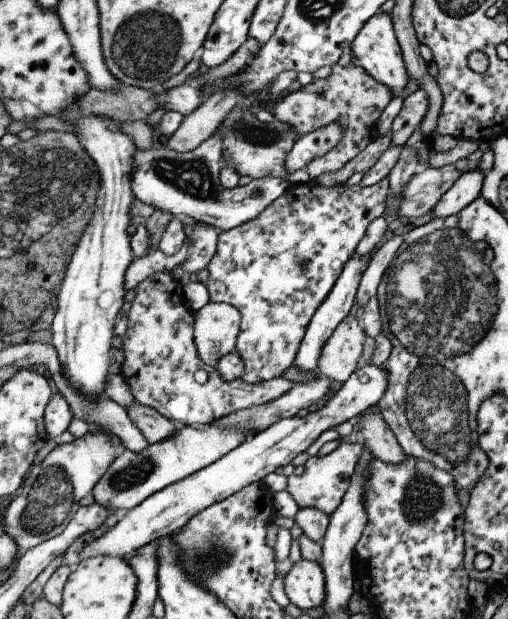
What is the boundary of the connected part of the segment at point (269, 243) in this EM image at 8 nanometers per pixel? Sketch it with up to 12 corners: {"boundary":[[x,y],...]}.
{"boundary":[[287,183],[220,232],[247,384],[282,376],[367,225],[373,186]]}

